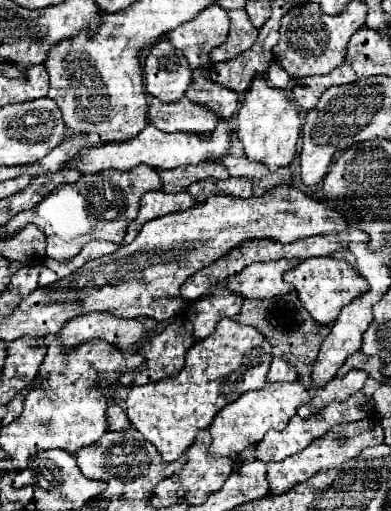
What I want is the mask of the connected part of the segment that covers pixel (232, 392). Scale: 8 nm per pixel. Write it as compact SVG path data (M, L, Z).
M222 319L210 337L192 345L192 349L186 353L184 369L174 379L162 379L158 383L148 383L144 387L130 387L130 393L126 397L126 415L130 423L158 449L162 461L172 463L192 445L200 429L210 427L214 415L224 405L234 403L246 391L264 387L270 361L272 361L272 347L270 343L266 343L260 331L256 331L254 327L240 325L234 319Z

